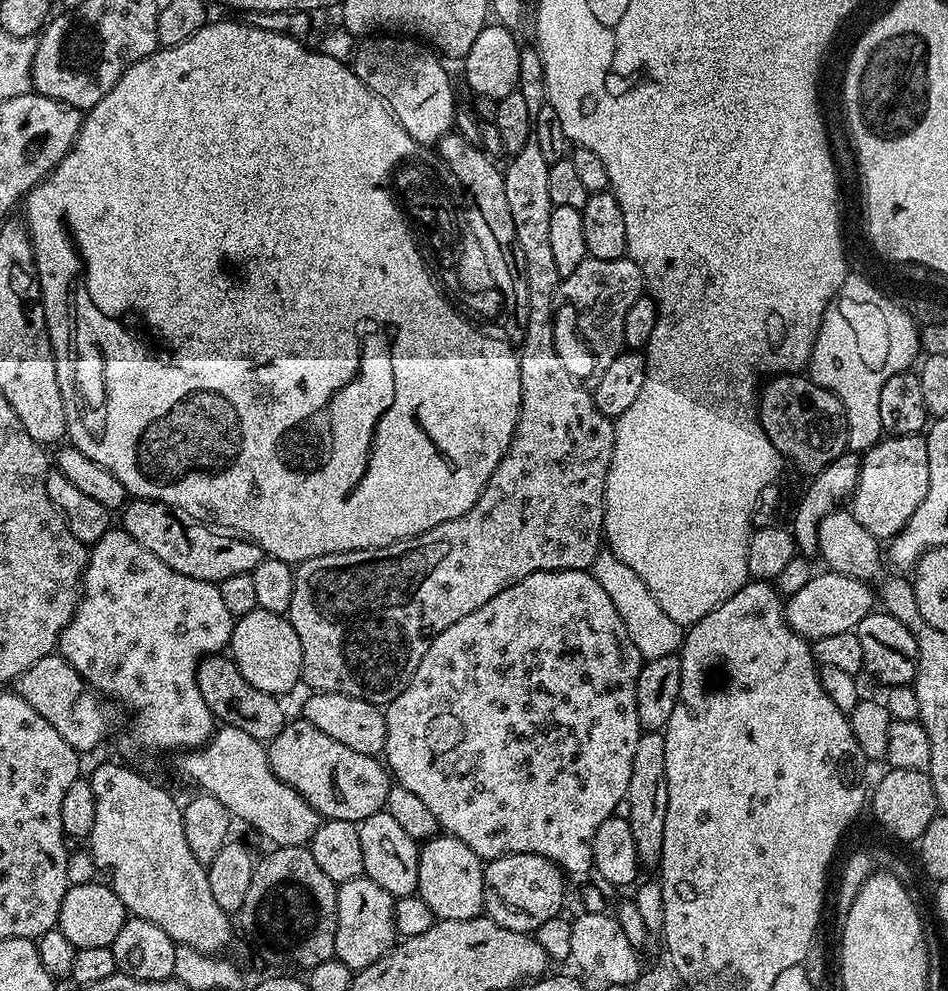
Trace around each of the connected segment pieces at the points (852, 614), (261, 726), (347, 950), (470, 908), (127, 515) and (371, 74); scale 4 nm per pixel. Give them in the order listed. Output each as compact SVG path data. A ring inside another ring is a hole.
M831 570L821 573L821 576L812 574L802 590L784 600L784 621L809 642L827 638L830 634L853 631L874 608L874 592L868 589L871 587L865 581Z
M213 654L204 657L196 667L196 681L198 690L202 690L202 702L211 710L213 717L221 725L237 728L250 738L267 742L273 740L286 723L284 708L277 697L270 692L258 690L258 686L250 686L246 678L238 670L238 666L227 655Z
M369 876L350 878L338 885L336 890L336 933L335 959L345 966L359 970L378 962L387 952L391 952L398 940L394 914L394 897Z
M437 834L419 845L416 892L430 906L436 920L469 920L481 915L484 906L484 866L466 842L447 834Z
M129 499L122 509L122 515L124 515L122 527L130 534L130 538L142 542L142 546L146 546L146 550L150 550L150 554L158 554L158 558L162 558L162 562L166 562L166 566L170 566L174 570L178 570L178 574L186 574L190 578L209 580L212 584L219 585L221 580L234 578L234 574L251 574L258 566L258 562L266 559L266 553L253 540L239 534L225 534L204 522L194 522L190 514L178 512L169 504L163 504L157 500Z
M380 34L356 44L350 67L357 78L388 105L396 121L406 130L408 139L420 146L436 146L447 132L453 131L458 105L458 97L452 93L452 80L443 63L445 61L431 47L415 39Z

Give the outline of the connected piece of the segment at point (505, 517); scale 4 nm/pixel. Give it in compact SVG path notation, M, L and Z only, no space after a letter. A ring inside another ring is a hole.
M535 142L523 148L520 152L515 153L511 157L512 160L503 169L504 185L506 186L506 202L510 206L510 218L514 218L514 230L516 231L516 246L519 255L522 257L522 267L524 269L524 277L526 278L526 286L528 287L528 317L526 318L526 330L524 331L523 340L518 344L518 355L520 357L520 377L522 378L522 402L520 403L520 417L518 418L518 426L516 433L512 439L512 444L508 447L508 452L502 458L502 462L498 462L498 466L492 471L492 477L488 480L488 484L482 490L482 494L478 498L478 502L474 502L474 506L464 516L459 516L453 520L442 522L438 526L434 526L430 530L426 530L417 536L407 536L405 540L396 540L392 544L387 544L381 548L363 548L362 550L350 550L349 552L331 552L325 556L315 556L309 560L301 560L299 564L295 565L294 571L296 577L294 578L294 595L290 597L290 606L286 613L286 618L294 626L294 634L298 634L298 642L302 642L302 680L306 685L309 684L309 689L317 692L341 692L347 696L354 698L362 698L371 704L379 704L387 706L394 698L398 698L398 694L402 694L404 687L410 682L410 678L414 674L414 670L418 670L418 662L422 662L422 658L428 652L430 642L438 634L442 634L442 630L446 630L446 626L454 626L454 622L458 622L458 618L466 618L466 614L474 614L474 610L478 610L482 606L486 606L486 602L490 602L490 598L494 598L494 594L502 594L502 590L506 590L510 586L514 586L518 582L522 582L522 578L526 578L535 572L561 572L562 570L578 570L579 572L591 569L594 558L602 551L602 537L604 534L604 487L606 486L606 474L610 470L610 458L614 454L614 438L616 437L616 425L613 417L602 414L602 410L598 410L598 406L592 400L592 393L586 387L583 388L574 377L568 373L568 368L564 365L564 360L560 357L560 352L556 349L556 332L552 329L552 295L557 295L561 276L558 274L558 266L554 266L554 254L550 250L550 214L553 210L553 204L550 202L549 179L550 170L546 158L542 158L542 150L538 150Z

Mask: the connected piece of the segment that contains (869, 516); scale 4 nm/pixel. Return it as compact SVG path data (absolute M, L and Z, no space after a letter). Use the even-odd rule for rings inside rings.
M923 435L881 438L869 452L863 453L856 491L850 497L851 514L854 518L858 518L858 522L862 522L862 526L866 526L866 530L870 530L870 534L874 534L877 540L887 541L893 536L898 536L906 526L906 522L910 522L910 514L914 514L922 498L926 498L929 482L928 441Z

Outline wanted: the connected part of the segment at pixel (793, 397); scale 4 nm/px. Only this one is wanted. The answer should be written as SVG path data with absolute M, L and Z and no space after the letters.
M781 374L763 385L760 399L762 430L781 457L807 474L820 472L848 451L848 427L842 402L804 374Z

